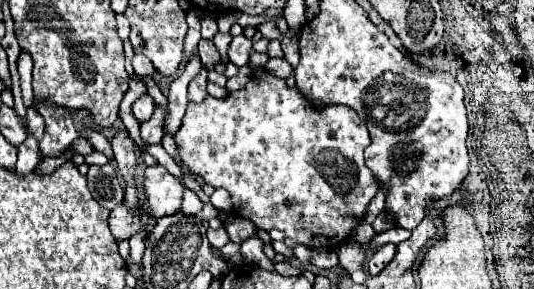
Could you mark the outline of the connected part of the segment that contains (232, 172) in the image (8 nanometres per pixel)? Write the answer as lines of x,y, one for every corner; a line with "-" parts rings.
254,70
250,82
242,90
228,92
228,96
222,98
222,100
206,96
204,102
200,102
200,104
190,102
188,108
186,108
182,130
178,130
174,140
176,140
176,146
180,150
182,162
190,168
192,174
202,176
204,182
214,186
214,188
224,188
224,190
230,192
234,212
238,216
250,220
252,224
256,224
256,228
262,228
262,230
272,230
272,228
282,230
286,238
290,238
290,240
294,240
294,242
310,249
337,248
344,240
348,240
350,232
364,222
362,216
366,214
368,204
376,196
378,186
380,186
378,180
374,178
374,174
364,164
364,150
366,150
366,146
370,146
370,138
368,138
368,128
360,120
360,116
350,106
342,106
342,104
328,104
328,106
316,108
312,102
308,102
298,92
298,88
288,88
282,78
278,78
278,76
274,76
272,72
266,72
266,70

